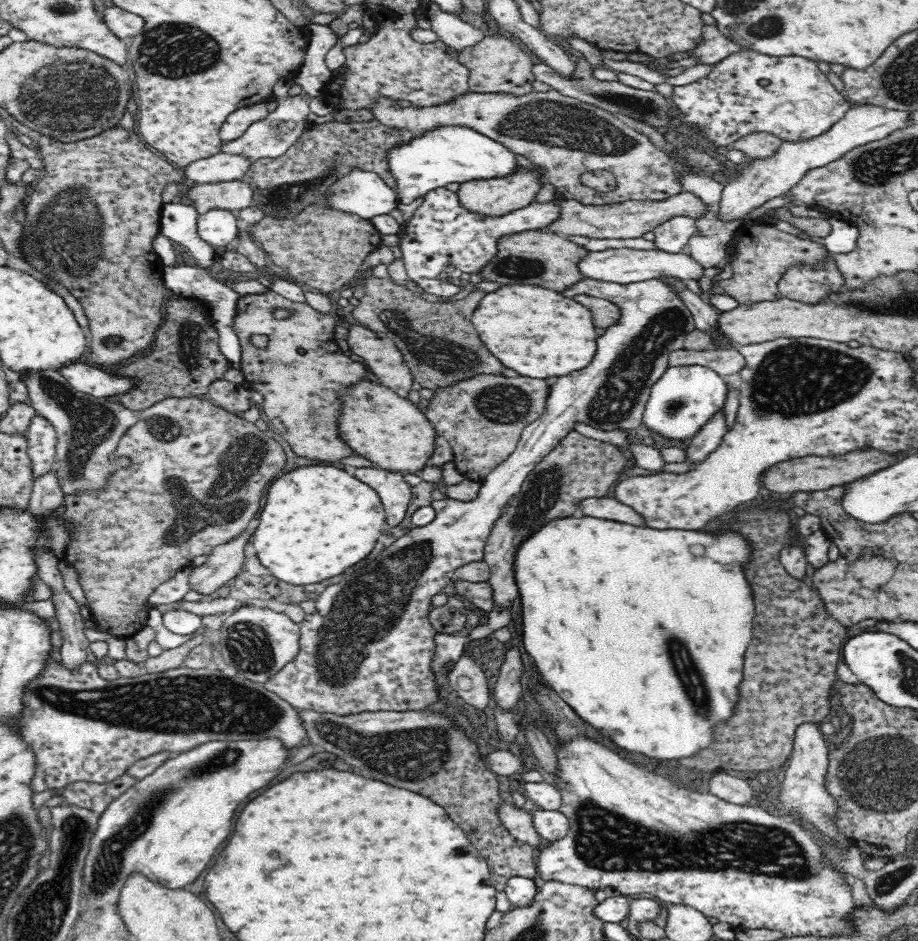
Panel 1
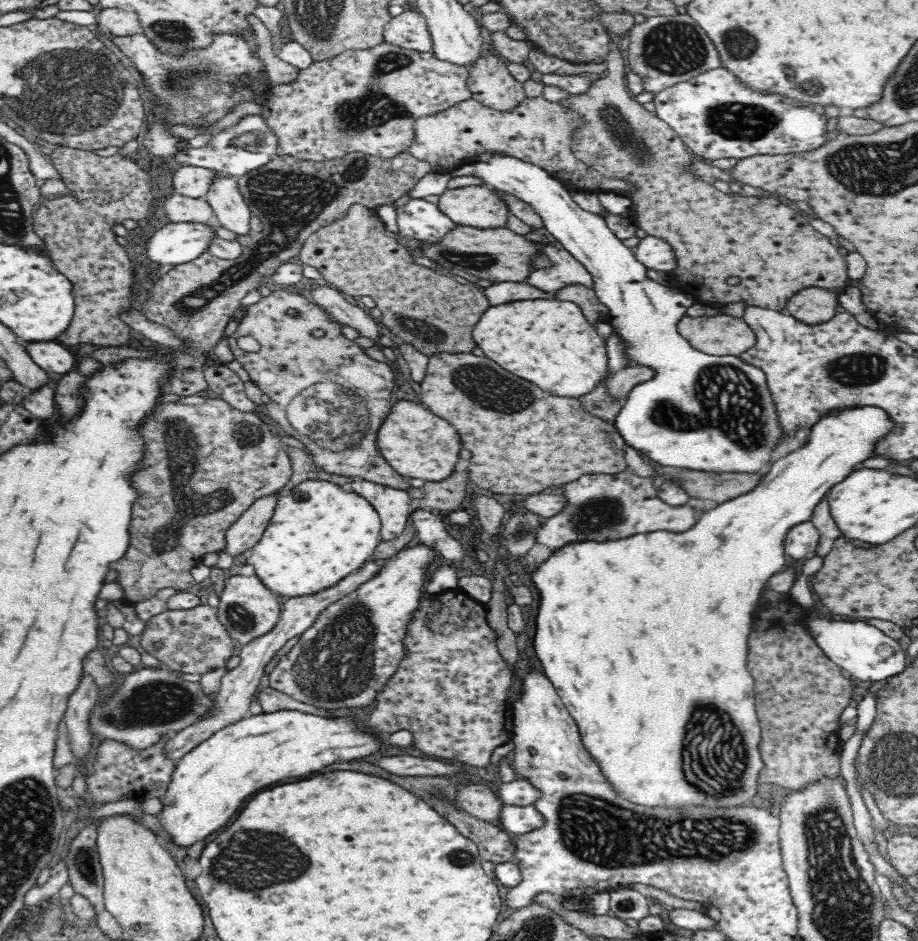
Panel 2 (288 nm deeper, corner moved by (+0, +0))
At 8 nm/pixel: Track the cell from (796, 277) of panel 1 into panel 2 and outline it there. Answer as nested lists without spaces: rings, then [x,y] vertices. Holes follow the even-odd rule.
[[[804,288],[788,300],[786,314],[808,326],[818,326],[830,322],[840,306],[840,292],[826,288]]]

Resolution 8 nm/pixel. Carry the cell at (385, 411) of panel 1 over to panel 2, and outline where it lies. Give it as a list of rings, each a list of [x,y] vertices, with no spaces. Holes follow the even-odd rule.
[[[400,400],[390,406],[388,416],[380,422],[376,432],[376,446],[380,448],[382,458],[394,468],[394,472],[408,480],[422,478],[426,482],[446,480],[452,472],[460,470],[460,452],[464,450],[456,428],[448,420],[426,410],[422,404],[408,400]]]

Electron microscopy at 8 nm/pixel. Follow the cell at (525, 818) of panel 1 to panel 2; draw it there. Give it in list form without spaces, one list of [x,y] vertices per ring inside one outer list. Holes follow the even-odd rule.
[[[474,782],[462,784],[462,788],[456,794],[456,802],[460,810],[488,824],[498,822],[504,808],[504,802],[488,786],[480,786]]]

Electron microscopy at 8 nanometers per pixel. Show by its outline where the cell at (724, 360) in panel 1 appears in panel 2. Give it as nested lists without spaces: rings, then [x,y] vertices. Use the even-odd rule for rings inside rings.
[[[628,366],[624,370],[614,372],[608,380],[606,380],[606,388],[608,388],[608,396],[616,398],[616,400],[624,400],[630,396],[630,390],[646,380],[652,380],[656,376],[656,372],[648,366]]]

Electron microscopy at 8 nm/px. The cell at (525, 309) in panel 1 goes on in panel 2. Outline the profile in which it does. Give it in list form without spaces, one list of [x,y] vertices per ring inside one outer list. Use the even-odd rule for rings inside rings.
[[[516,300],[490,306],[472,332],[474,342],[486,358],[504,370],[534,382],[546,394],[582,398],[592,394],[608,378],[608,352],[582,308],[560,300]]]

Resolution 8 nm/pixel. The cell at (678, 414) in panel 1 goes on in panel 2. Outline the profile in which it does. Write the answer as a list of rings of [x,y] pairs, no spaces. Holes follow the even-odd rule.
[[[478,154],[468,160],[464,160],[460,166],[456,166],[450,176],[478,176],[484,180],[486,186],[508,192],[518,196],[520,200],[528,202],[544,220],[544,228],[556,236],[558,244],[562,244],[594,278],[594,290],[602,304],[610,308],[610,326],[614,332],[624,340],[626,346],[626,358],[632,362],[632,366],[648,366],[656,372],[652,380],[646,380],[630,390],[630,396],[626,398],[626,404],[620,408],[614,426],[626,440],[630,448],[634,448],[638,454],[648,456],[652,462],[662,466],[674,466],[690,472],[762,472],[768,470],[772,464],[772,452],[782,438],[780,420],[776,414],[776,404],[772,400],[772,394],[768,390],[766,374],[746,364],[740,356],[708,356],[704,352],[696,352],[690,346],[690,340],[684,340],[682,334],[678,334],[678,324],[684,320],[688,308],[696,304],[692,294],[686,294],[684,290],[670,288],[664,284],[658,284],[648,278],[648,268],[636,260],[634,250],[626,248],[620,238],[612,234],[608,228],[608,216],[610,214],[624,214],[630,212],[632,200],[624,194],[614,192],[602,192],[600,204],[602,212],[592,214],[586,212],[578,202],[574,202],[568,188],[562,186],[560,180],[556,180],[550,172],[542,170],[536,164],[522,162],[514,156],[502,156],[498,154]]]

